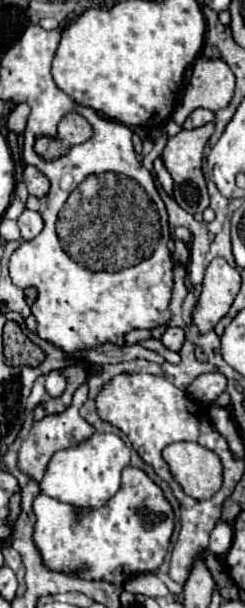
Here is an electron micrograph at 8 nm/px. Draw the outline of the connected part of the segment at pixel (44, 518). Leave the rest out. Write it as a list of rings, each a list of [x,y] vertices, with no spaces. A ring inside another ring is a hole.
[[[127,466],[123,470],[119,492],[99,510],[79,514],[77,508],[71,508],[69,504],[39,494],[33,502],[33,514],[35,514],[33,542],[41,554],[43,564],[49,570],[63,572],[67,576],[77,576],[83,580],[103,580],[115,586],[123,586],[127,580],[131,580],[131,576],[155,572],[163,564],[175,528],[175,514],[163,490],[143,470],[135,466]]]

